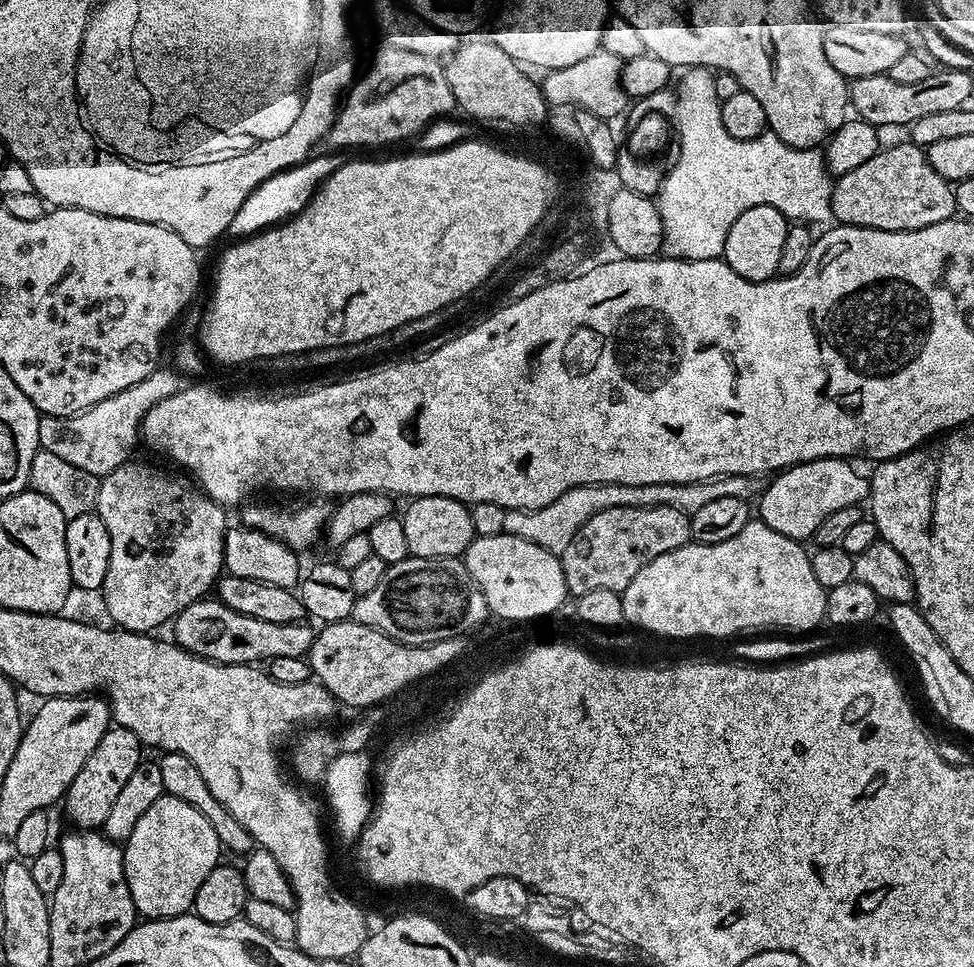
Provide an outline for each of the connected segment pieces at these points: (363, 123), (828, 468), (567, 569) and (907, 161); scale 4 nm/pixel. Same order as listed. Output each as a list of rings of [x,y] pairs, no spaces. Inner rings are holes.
[[[381,47],[379,51],[376,61],[365,70],[364,77],[360,76],[347,89],[339,105],[336,119],[326,133],[327,143],[332,143],[333,149],[347,150],[359,144],[396,144],[418,135],[431,120],[440,120],[456,108],[440,60],[414,54],[414,50]]]
[[[827,456],[821,460],[807,460],[804,464],[793,464],[779,474],[773,475],[768,489],[760,496],[759,519],[770,530],[786,534],[786,538],[801,542],[815,537],[818,526],[838,510],[863,505],[870,496],[870,480],[855,468],[855,463],[839,456]]]
[[[618,506],[594,514],[581,526],[570,546],[559,553],[560,565],[564,567],[566,586],[573,597],[586,594],[586,590],[623,593],[642,566],[670,550],[678,550],[691,540],[689,513],[674,510],[674,506]]]
[[[911,142],[885,147],[874,154],[870,162],[862,162],[858,170],[835,177],[832,186],[832,220],[837,225],[849,224],[859,228],[873,228],[887,232],[917,232],[931,224],[953,219],[957,215],[956,193],[953,185],[934,170],[925,149]]]

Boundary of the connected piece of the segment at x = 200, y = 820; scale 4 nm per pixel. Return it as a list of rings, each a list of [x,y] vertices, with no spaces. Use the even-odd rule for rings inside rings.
[[[167,794],[158,798],[138,818],[134,826],[134,834],[123,845],[124,873],[130,890],[130,898],[134,902],[137,913],[141,917],[164,920],[168,916],[182,916],[193,911],[192,903],[198,894],[198,886],[206,882],[206,874],[214,870],[222,860],[222,849],[218,834],[214,834],[214,826],[206,822],[206,818],[190,802],[182,802]]]

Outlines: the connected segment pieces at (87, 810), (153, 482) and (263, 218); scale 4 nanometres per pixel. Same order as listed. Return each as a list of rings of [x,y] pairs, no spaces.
[[[119,726],[109,727],[107,734],[94,746],[90,758],[78,770],[74,782],[70,782],[67,793],[62,801],[62,807],[68,811],[68,816],[73,820],[75,827],[80,830],[100,830],[106,822],[106,814],[114,806],[118,793],[122,791],[122,786],[126,786],[126,781],[130,774],[142,763],[142,745],[140,739],[130,730]]]
[[[129,462],[115,468],[100,482],[94,511],[96,515],[102,518],[106,530],[110,534],[110,566],[106,566],[106,578],[102,591],[114,625],[119,626],[125,632],[148,634],[156,630],[152,628],[162,627],[167,620],[168,623],[175,621],[177,614],[186,610],[186,606],[190,606],[195,600],[205,599],[213,591],[216,581],[222,575],[222,569],[224,568],[224,533],[226,531],[226,523],[224,524],[225,509],[217,504],[215,500],[211,500],[204,493],[204,489],[193,483],[187,475],[181,474],[179,471],[176,472],[163,472],[162,469],[155,468],[152,464]]]
[[[329,153],[326,156],[313,155],[301,164],[282,170],[261,182],[238,208],[238,212],[230,222],[227,235],[236,236],[232,238],[247,238],[259,231],[283,223],[299,213],[312,199],[320,184],[345,164],[346,158],[343,153]]]

